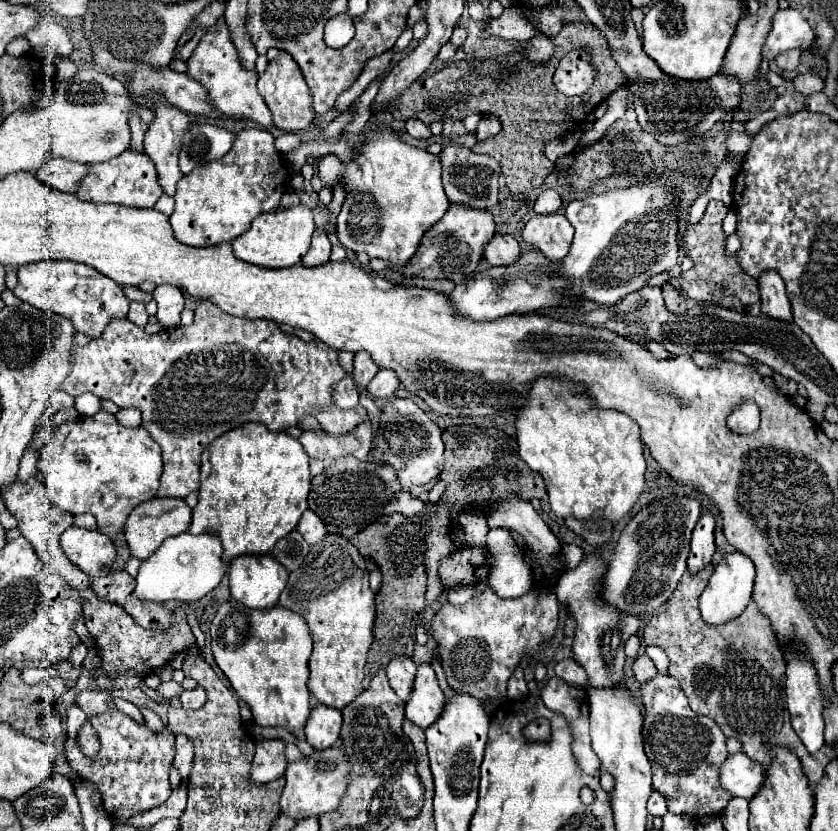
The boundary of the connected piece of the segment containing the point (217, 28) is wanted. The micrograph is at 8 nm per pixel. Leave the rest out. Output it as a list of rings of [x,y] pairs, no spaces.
[[[220,18],[214,26],[206,30],[206,34],[198,40],[198,46],[194,48],[192,56],[186,62],[188,76],[192,76],[196,82],[200,82],[208,92],[208,102],[226,118],[248,118],[258,122],[262,128],[272,126],[272,114],[268,106],[264,104],[262,96],[256,90],[258,72],[248,70],[240,64],[238,52],[230,40],[226,20]]]

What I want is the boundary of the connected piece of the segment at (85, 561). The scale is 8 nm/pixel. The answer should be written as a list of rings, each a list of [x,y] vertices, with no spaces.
[[[70,526],[62,534],[60,542],[68,560],[90,576],[104,574],[104,570],[110,570],[116,558],[116,548],[112,540],[96,530]]]

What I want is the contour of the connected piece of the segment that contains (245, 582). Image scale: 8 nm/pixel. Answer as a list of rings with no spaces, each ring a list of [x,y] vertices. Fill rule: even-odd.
[[[238,556],[230,562],[230,594],[248,608],[272,608],[288,582],[288,572],[272,556]]]

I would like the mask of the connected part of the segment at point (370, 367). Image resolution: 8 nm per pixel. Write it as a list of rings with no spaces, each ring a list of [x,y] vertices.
[[[360,352],[354,356],[354,372],[352,372],[352,378],[358,386],[366,388],[368,382],[376,376],[378,372],[378,366],[372,362],[372,358],[368,358],[368,354]]]

